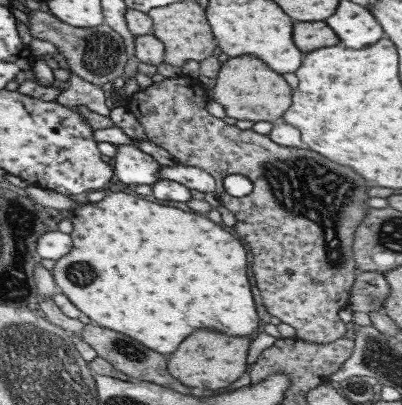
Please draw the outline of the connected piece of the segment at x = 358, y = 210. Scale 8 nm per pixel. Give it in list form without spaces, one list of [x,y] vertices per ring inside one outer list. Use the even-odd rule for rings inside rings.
[[[177,76],[174,78],[164,78],[160,82],[151,83],[151,86],[145,88],[145,90],[138,90],[134,94],[131,94],[125,100],[124,108],[128,113],[133,114],[135,119],[144,128],[146,134],[146,140],[151,141],[157,146],[161,146],[169,155],[173,156],[173,160],[181,166],[194,166],[201,170],[207,171],[214,179],[216,187],[214,194],[218,202],[226,208],[233,217],[235,217],[235,230],[237,234],[243,238],[243,240],[251,240],[251,242],[245,242],[245,246],[249,246],[249,252],[253,254],[253,278],[255,278],[255,286],[259,288],[259,294],[261,294],[261,300],[263,300],[263,306],[265,310],[279,319],[279,322],[283,324],[289,324],[291,328],[295,329],[297,338],[305,340],[307,342],[314,342],[315,344],[327,344],[333,342],[338,338],[343,337],[346,324],[343,323],[337,312],[343,310],[348,306],[350,288],[352,287],[354,278],[357,274],[356,265],[354,264],[354,258],[352,257],[352,242],[355,228],[359,226],[359,222],[365,218],[365,213],[371,209],[366,205],[368,196],[365,194],[367,188],[367,182],[355,174],[351,168],[347,166],[339,166],[335,162],[329,162],[327,158],[311,152],[311,150],[299,150],[299,148],[288,148],[285,146],[279,146],[272,140],[269,140],[268,135],[257,134],[251,129],[240,130],[235,125],[225,124],[223,120],[219,118],[213,118],[205,109],[207,99],[207,86],[208,84],[201,78],[194,79],[193,77]],[[228,174],[242,174],[246,176],[252,184],[252,189],[247,196],[241,198],[232,197],[227,194],[222,187],[222,180],[225,175]]]

